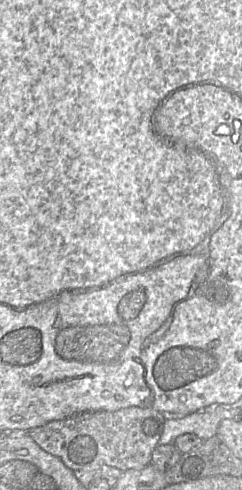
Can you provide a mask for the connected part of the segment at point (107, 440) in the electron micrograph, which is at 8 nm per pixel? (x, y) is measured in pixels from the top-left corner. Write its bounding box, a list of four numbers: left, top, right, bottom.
[28,406,165,472]

